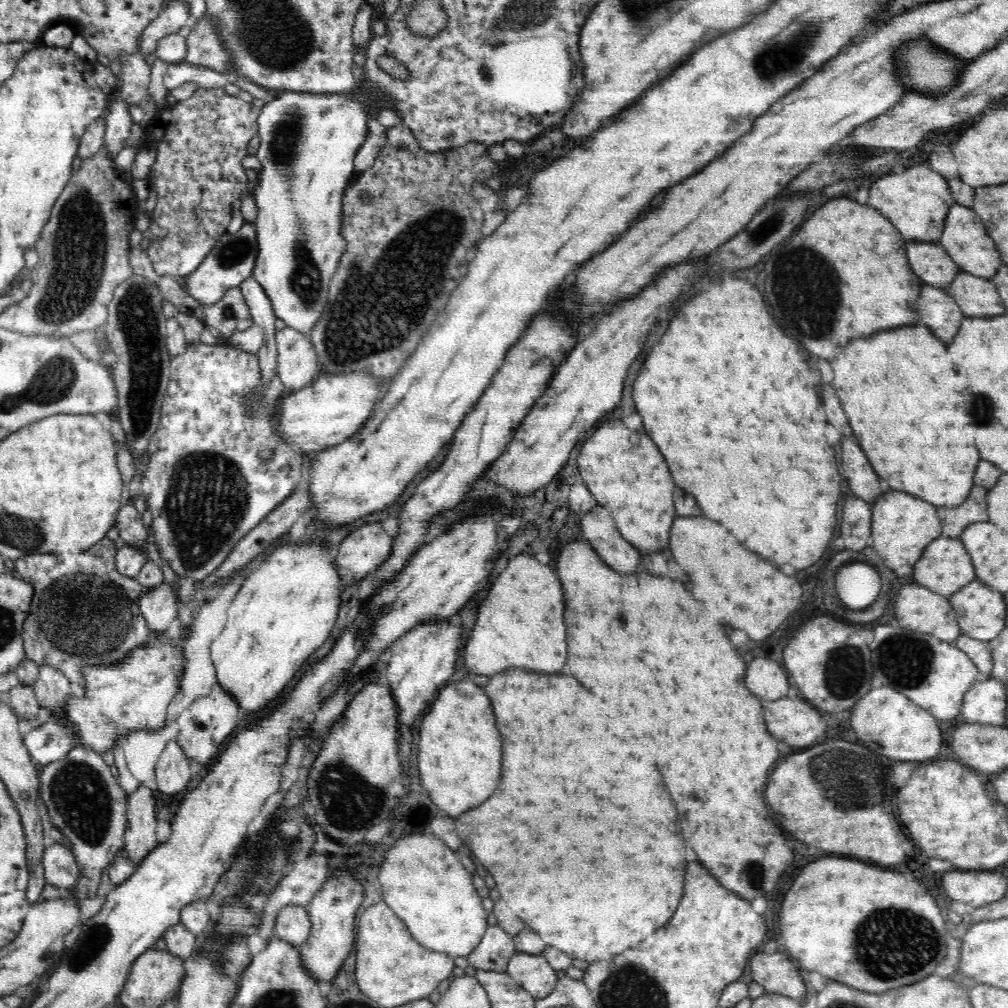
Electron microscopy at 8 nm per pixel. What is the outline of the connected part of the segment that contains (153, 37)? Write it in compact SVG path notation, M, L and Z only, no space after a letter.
M170 2L169 6L162 9L140 34L137 53L144 56L144 54L156 52L158 40L170 34L177 34L186 24L194 24L189 9L190 6L185 2Z

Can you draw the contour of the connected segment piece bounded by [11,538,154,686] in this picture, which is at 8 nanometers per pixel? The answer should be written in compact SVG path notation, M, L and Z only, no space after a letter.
M102 540L100 544L92 546L86 554L90 554L90 568L70 568L62 562L60 556L54 554L35 554L17 558L11 571L15 576L30 583L34 587L34 596L30 601L24 626L21 630L25 658L36 664L48 665L60 672L72 684L84 686L84 666L102 666L120 662L130 652L152 642L151 632L146 624L146 619L140 612L139 596L144 590L138 586L135 579L122 576L114 566L116 547L114 540Z

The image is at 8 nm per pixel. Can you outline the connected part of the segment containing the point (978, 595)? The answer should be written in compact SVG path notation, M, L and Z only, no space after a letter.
M974 580L949 596L949 603L956 611L962 635L989 641L1005 627L1007 604L1003 594Z

